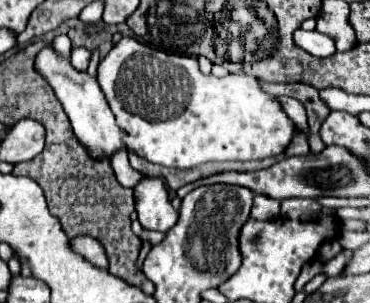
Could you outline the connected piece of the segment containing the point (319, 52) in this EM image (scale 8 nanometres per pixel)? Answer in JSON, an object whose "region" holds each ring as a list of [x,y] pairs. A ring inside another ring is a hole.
{"region":[[[299,28],[299,30],[293,34],[293,40],[295,40],[295,44],[297,44],[299,48],[303,48],[305,52],[309,52],[309,54],[313,54],[313,56],[317,56],[317,58],[327,58],[327,56],[335,54],[335,44],[333,44],[333,40],[331,40],[329,36],[323,36],[323,34],[317,32],[317,30],[307,32],[307,30],[301,30],[301,28]]]}

